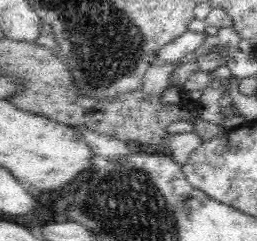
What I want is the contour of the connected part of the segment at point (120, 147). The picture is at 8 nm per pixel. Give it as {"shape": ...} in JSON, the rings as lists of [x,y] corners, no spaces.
{"shape":[[[80,124],[70,128],[84,137],[88,148],[94,151],[94,156],[104,158],[104,160],[120,160],[126,154],[130,154],[130,150],[123,140],[118,140],[106,133],[90,131],[86,127],[80,127]]]}

